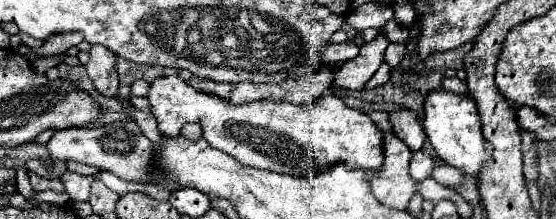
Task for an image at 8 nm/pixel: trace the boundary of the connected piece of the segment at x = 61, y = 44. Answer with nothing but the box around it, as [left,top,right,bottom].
[19,31,83,57]

